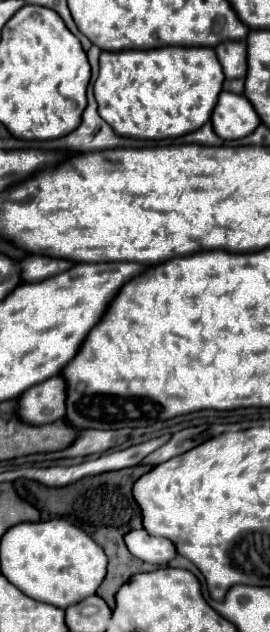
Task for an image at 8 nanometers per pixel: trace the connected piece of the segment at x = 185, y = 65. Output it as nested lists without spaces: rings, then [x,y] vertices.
[[[160,47],[104,51],[100,55],[100,75],[94,83],[100,117],[122,137],[134,139],[168,139],[200,129],[212,115],[222,91],[224,71],[212,47]]]

